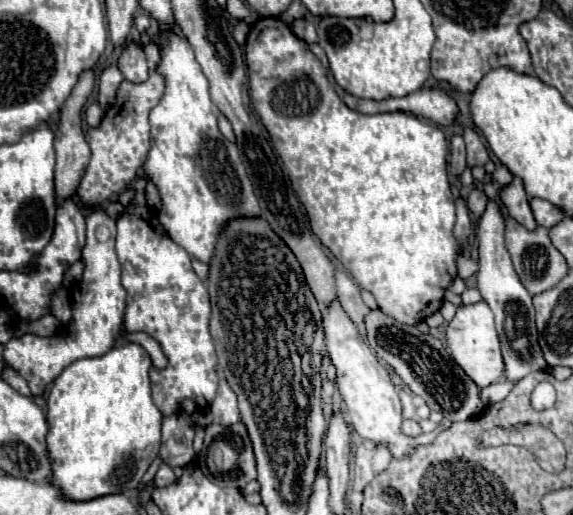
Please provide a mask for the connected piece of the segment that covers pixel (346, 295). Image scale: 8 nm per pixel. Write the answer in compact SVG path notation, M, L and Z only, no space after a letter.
M346 271L336 273L336 287L338 287L338 299L340 299L342 309L356 325L360 325L364 321L364 315L368 313L368 307L360 299L356 285L352 283L352 277Z

